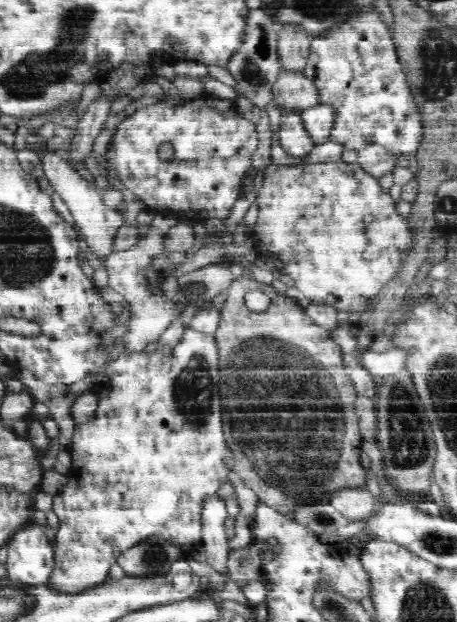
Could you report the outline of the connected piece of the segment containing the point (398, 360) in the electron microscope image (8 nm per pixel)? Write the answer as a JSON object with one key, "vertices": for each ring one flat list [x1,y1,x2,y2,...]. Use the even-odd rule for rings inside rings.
{"vertices":[[390,349,384,353,377,353,372,350,364,350,358,352,360,363,370,372,372,376,388,376,388,374,398,373,400,366,405,366,407,358,407,350]]}

